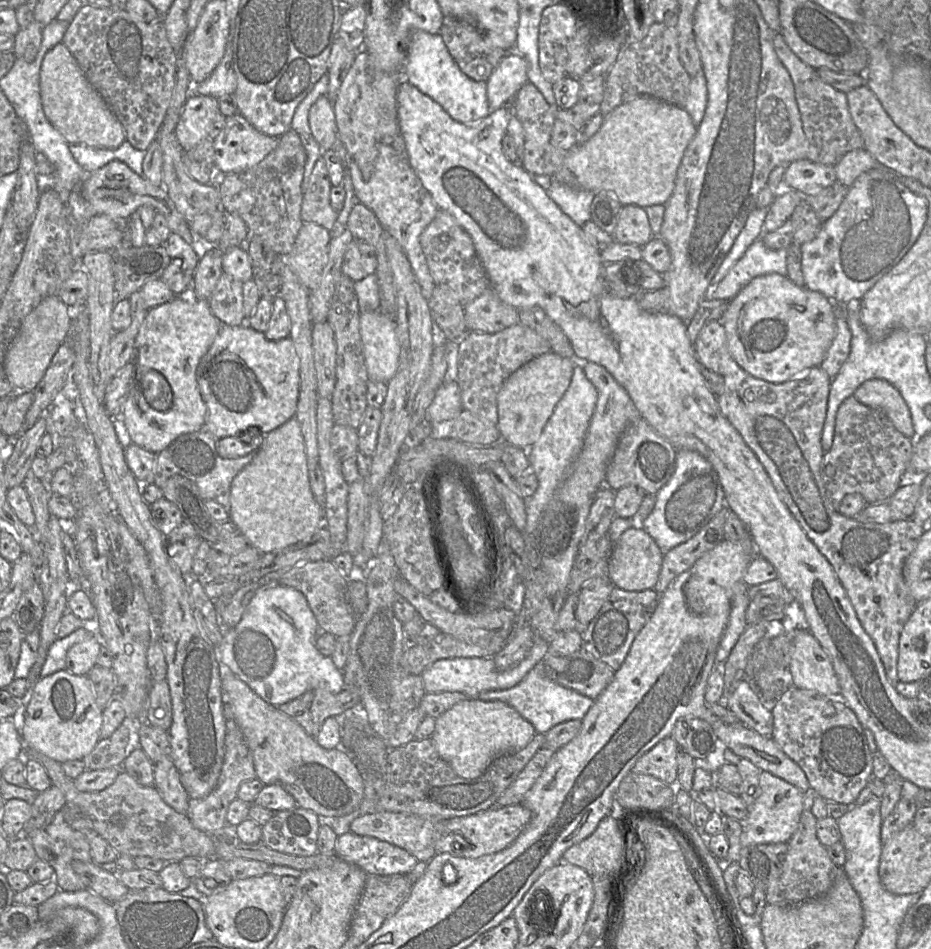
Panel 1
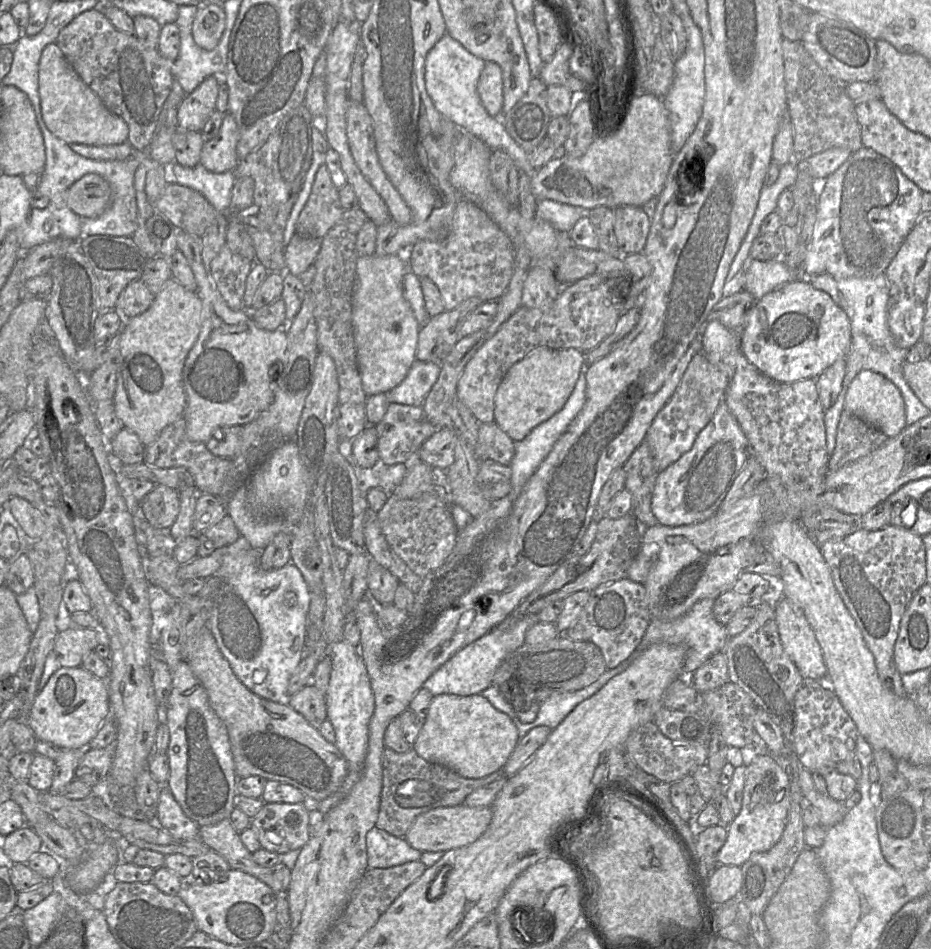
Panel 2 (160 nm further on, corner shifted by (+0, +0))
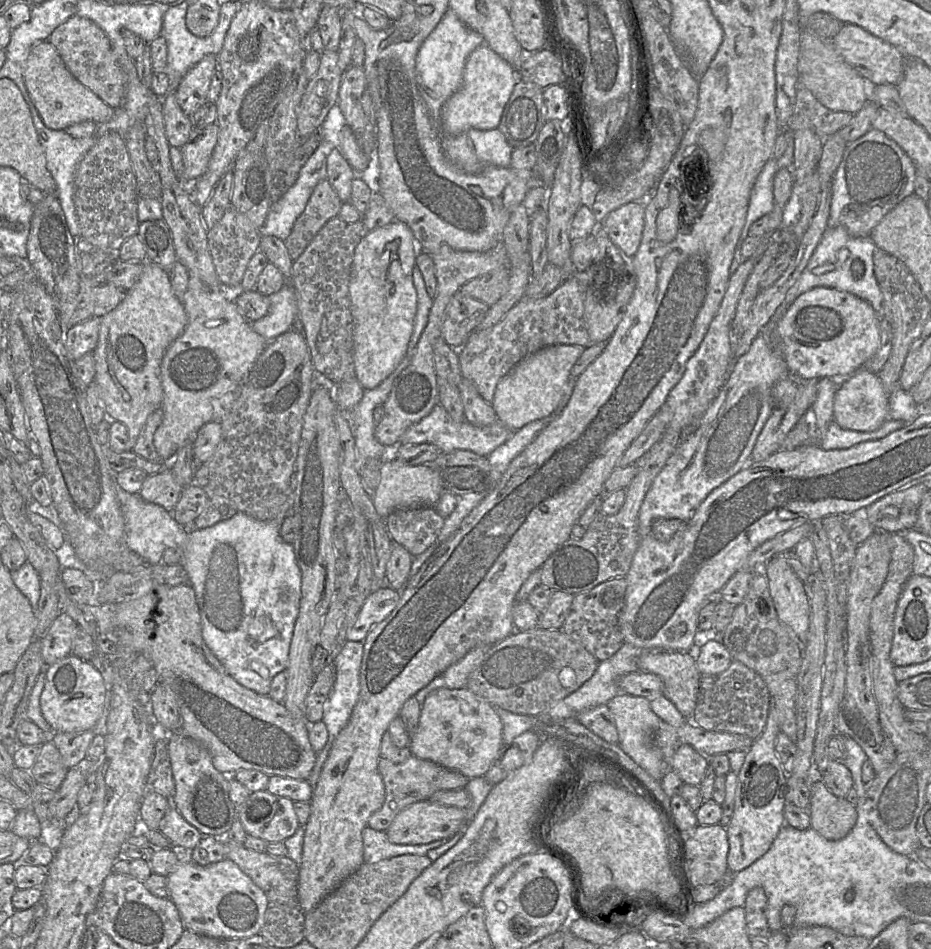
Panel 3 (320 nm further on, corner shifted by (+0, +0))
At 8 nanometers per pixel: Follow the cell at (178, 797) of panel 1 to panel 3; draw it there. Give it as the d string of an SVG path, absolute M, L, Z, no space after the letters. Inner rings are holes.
M173 805L166 810L158 831L170 841L172 848L193 850L202 839L201 833Z

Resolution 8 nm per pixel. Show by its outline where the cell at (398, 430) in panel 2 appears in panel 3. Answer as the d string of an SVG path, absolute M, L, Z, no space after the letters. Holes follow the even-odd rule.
M436 404L428 415L406 429L400 437L399 444L428 443L437 446L442 453L467 450L487 457L496 448L505 443L512 434L513 432L499 420L487 426L475 426L466 420L457 422L445 408L440 404Z

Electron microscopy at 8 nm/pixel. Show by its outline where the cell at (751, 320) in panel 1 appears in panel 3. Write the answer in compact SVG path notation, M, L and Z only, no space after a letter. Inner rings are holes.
M815 287L801 294L778 323L781 353L791 376L803 381L814 381L823 377L842 379L862 369L879 348L880 322L881 317L873 307L851 293L835 288Z

